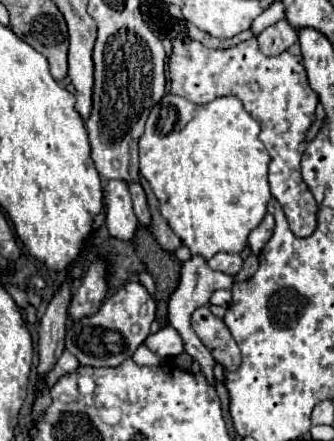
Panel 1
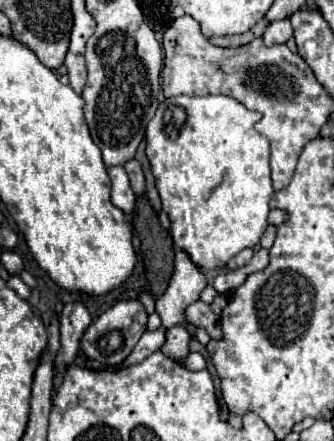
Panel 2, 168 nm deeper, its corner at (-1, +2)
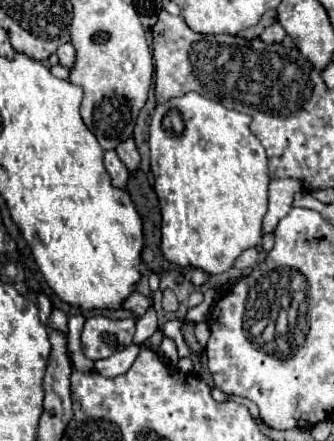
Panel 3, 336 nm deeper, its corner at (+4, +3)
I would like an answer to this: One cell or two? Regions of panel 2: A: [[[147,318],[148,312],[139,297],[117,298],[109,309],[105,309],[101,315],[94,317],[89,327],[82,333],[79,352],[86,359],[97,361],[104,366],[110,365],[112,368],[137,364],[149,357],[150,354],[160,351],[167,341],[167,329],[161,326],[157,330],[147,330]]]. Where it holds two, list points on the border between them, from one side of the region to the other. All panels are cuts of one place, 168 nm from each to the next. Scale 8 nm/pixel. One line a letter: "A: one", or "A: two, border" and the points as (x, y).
A: two, border (146, 329), (121, 362), (121, 365)

